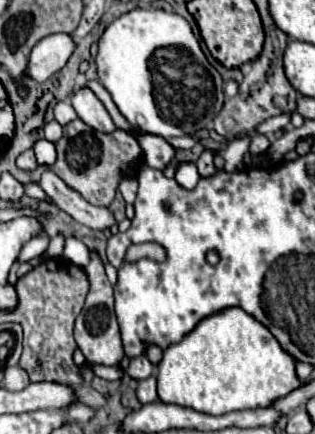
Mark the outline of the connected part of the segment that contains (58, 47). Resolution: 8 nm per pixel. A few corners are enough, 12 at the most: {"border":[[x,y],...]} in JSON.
{"border":[[68,33],[44,37],[30,55],[28,73],[42,83],[76,51]]}

